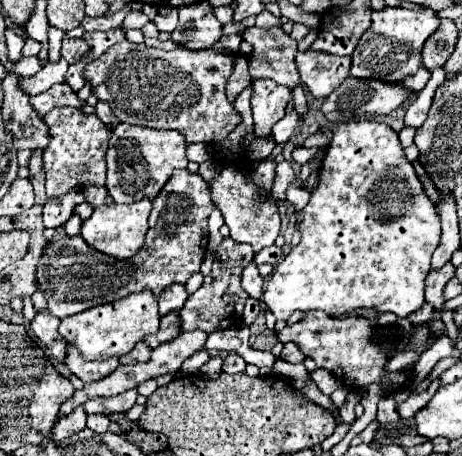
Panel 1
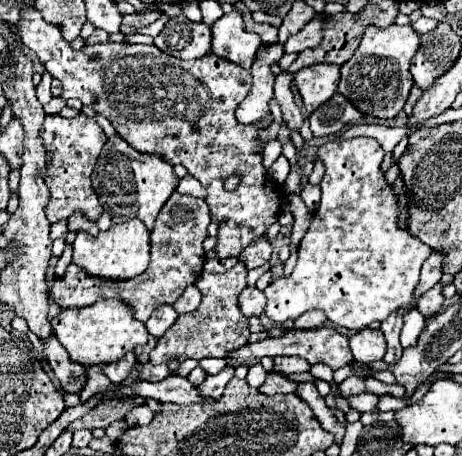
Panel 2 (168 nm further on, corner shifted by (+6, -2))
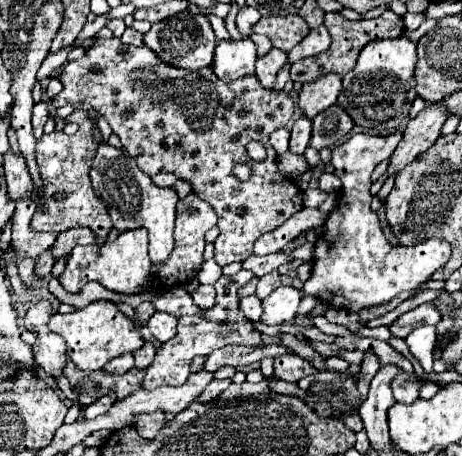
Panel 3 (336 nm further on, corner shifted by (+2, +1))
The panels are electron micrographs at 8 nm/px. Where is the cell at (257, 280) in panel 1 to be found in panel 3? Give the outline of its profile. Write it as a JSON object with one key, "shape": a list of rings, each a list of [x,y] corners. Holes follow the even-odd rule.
{"shape":[[[249,295],[249,297],[243,297],[241,299],[241,311],[245,313],[245,317],[249,321],[259,321],[261,317],[261,311],[263,311],[263,305],[261,305],[261,299],[257,295]]]}

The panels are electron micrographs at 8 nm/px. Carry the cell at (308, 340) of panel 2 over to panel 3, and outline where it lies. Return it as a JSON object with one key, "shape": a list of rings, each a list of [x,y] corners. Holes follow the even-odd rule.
{"shape":[[[269,343],[269,345],[257,345],[257,347],[243,347],[243,345],[229,345],[213,351],[207,361],[205,369],[207,371],[217,371],[223,365],[231,365],[235,369],[247,369],[247,365],[259,363],[263,357],[281,357],[281,355],[291,355],[293,351],[287,349],[285,345]]]}

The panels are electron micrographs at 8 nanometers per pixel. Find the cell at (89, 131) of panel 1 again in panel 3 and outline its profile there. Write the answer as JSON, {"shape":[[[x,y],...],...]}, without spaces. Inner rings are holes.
{"shape":[[[75,109],[69,117],[63,119],[65,123],[77,123],[79,131],[75,135],[67,135],[65,131],[53,131],[45,133],[37,141],[37,165],[39,173],[45,185],[45,213],[35,213],[31,227],[35,231],[67,231],[71,227],[89,227],[99,237],[99,245],[105,243],[107,233],[111,231],[113,223],[107,213],[107,207],[97,199],[93,193],[93,185],[89,179],[89,163],[93,161],[93,155],[97,153],[97,147],[103,143],[103,135],[97,127],[97,123],[89,117],[87,111]]]}

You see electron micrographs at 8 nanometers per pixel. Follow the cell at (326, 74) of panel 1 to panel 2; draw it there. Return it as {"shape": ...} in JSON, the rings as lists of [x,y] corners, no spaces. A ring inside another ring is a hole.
{"shape":[[[309,66],[299,70],[293,82],[303,98],[305,110],[311,114],[323,102],[335,96],[339,84],[339,66]]]}

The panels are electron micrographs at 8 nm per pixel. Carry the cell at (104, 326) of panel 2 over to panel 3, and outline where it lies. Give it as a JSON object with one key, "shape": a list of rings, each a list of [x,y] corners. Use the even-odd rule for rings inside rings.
{"shape":[[[93,301],[83,309],[77,309],[73,313],[61,315],[55,313],[49,321],[51,331],[59,333],[67,341],[67,355],[69,359],[79,367],[79,369],[103,369],[105,363],[115,359],[117,355],[123,353],[133,353],[143,347],[143,337],[141,337],[141,325],[127,317],[125,313],[119,311],[119,307],[111,301]]]}

